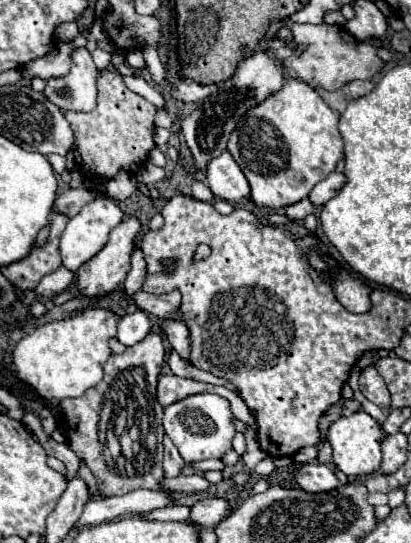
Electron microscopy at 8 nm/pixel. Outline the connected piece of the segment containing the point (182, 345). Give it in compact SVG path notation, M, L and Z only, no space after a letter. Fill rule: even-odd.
M166 318L166 320L162 320L160 330L162 330L162 334L166 336L166 340L170 342L170 346L172 346L184 360L188 360L188 344L190 344L188 336L190 336L190 332L188 332L186 324L182 324L180 320Z

